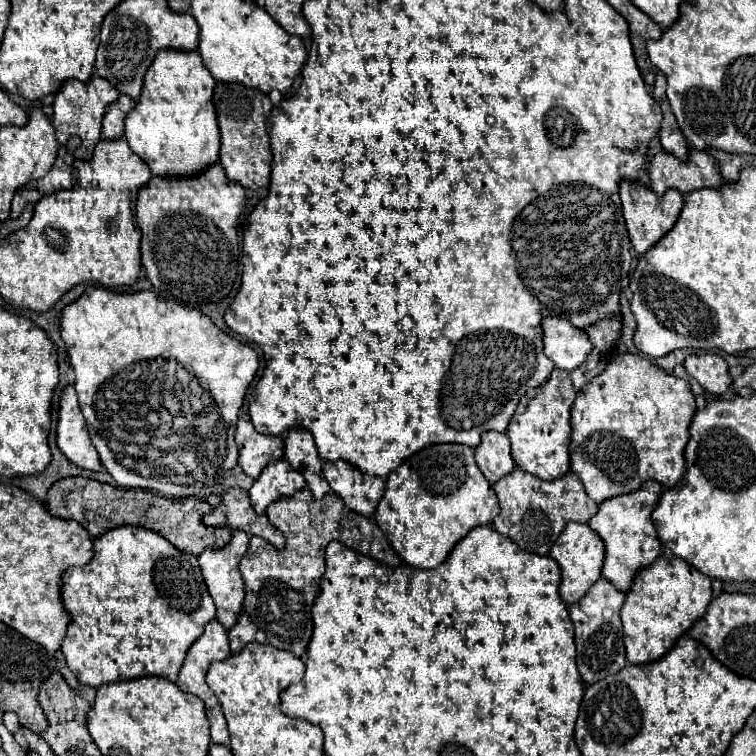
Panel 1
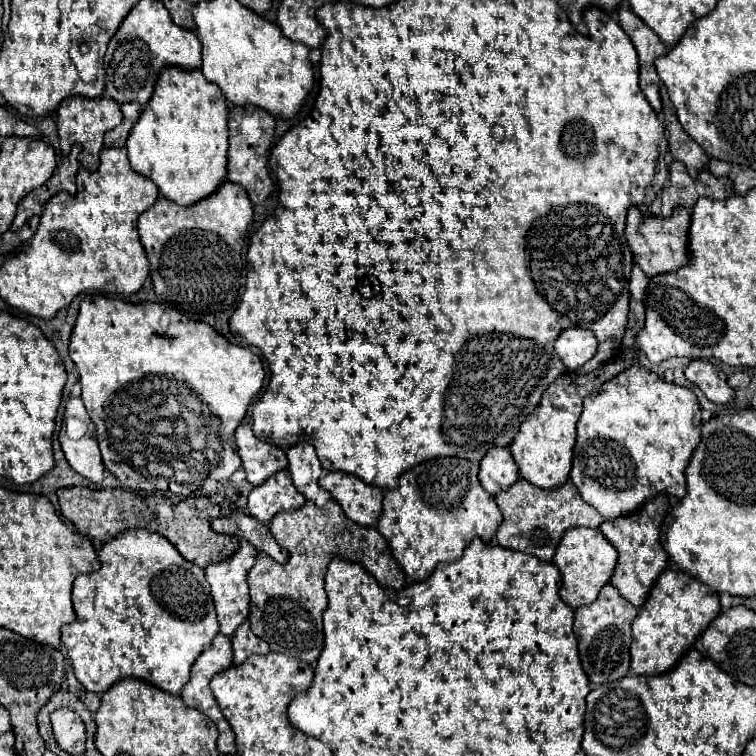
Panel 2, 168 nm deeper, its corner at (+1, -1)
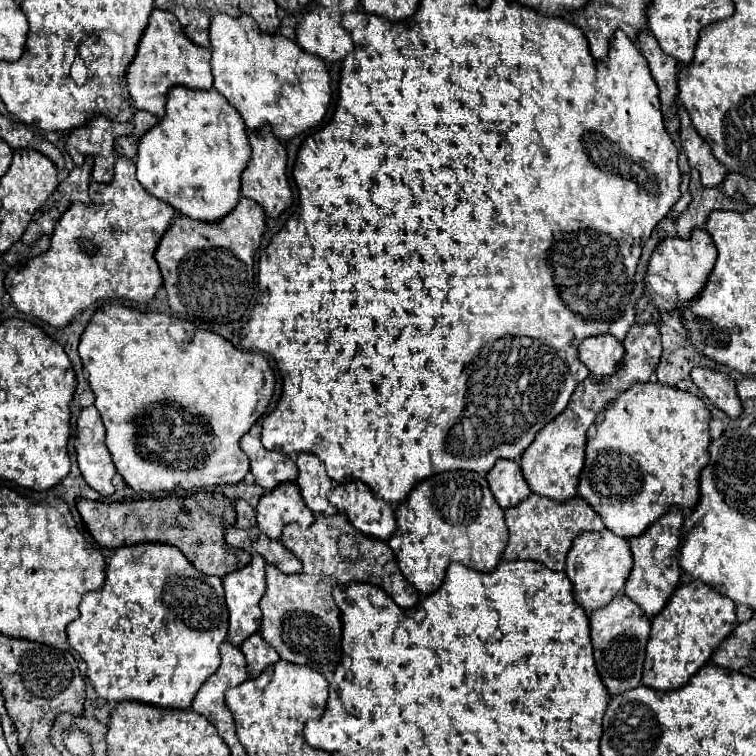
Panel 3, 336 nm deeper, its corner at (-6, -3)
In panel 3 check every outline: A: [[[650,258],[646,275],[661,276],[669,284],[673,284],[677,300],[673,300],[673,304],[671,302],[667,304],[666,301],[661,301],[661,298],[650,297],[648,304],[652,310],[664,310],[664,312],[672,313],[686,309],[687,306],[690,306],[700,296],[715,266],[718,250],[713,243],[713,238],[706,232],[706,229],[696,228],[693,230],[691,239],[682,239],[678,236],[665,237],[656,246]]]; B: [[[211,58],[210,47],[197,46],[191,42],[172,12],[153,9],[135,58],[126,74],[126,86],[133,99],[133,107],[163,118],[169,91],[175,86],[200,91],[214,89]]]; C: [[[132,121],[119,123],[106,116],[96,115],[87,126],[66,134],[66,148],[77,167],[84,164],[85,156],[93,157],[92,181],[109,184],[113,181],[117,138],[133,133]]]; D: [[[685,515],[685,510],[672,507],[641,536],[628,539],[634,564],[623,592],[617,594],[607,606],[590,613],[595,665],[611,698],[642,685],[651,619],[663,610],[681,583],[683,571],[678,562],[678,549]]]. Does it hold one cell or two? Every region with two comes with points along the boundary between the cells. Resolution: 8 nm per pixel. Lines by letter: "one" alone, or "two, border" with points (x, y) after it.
A: one
B: one
C: one
D: two, border (623, 591), (637, 604), (650, 619)

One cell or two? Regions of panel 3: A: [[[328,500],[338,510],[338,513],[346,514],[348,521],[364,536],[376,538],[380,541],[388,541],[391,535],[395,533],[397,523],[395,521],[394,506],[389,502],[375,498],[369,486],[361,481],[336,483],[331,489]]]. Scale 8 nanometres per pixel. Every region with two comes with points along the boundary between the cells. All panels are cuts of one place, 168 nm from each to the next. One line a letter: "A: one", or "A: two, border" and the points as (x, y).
A: one

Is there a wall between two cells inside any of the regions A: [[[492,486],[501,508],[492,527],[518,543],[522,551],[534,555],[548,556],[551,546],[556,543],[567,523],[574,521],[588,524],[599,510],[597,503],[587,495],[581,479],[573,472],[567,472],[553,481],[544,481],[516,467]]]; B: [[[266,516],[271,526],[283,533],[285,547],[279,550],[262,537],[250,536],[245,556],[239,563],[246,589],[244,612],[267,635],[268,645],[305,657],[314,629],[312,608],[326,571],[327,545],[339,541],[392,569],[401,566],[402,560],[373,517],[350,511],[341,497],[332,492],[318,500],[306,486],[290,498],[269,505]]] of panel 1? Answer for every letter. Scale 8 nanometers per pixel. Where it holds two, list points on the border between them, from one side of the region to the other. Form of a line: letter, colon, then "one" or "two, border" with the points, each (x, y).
A: one
B: one

